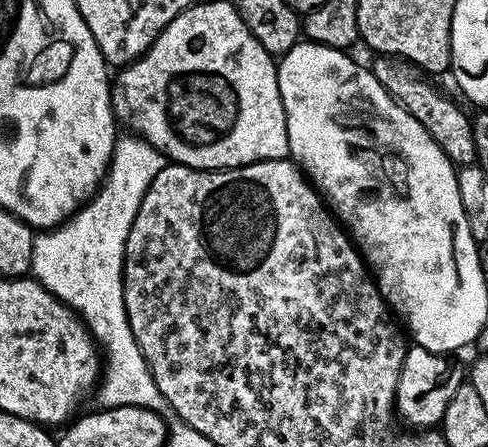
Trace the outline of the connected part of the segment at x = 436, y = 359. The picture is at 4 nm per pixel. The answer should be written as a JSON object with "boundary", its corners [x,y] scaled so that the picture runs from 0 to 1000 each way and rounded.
{"boundary":[[[852,774],[832,776],[814,857],[811,928],[820,937],[824,931],[838,946],[832,951],[846,962],[879,962],[902,951],[916,917],[916,899],[924,899],[932,872],[941,872],[955,841],[955,826],[945,826],[943,810],[926,794],[867,783]]]}

